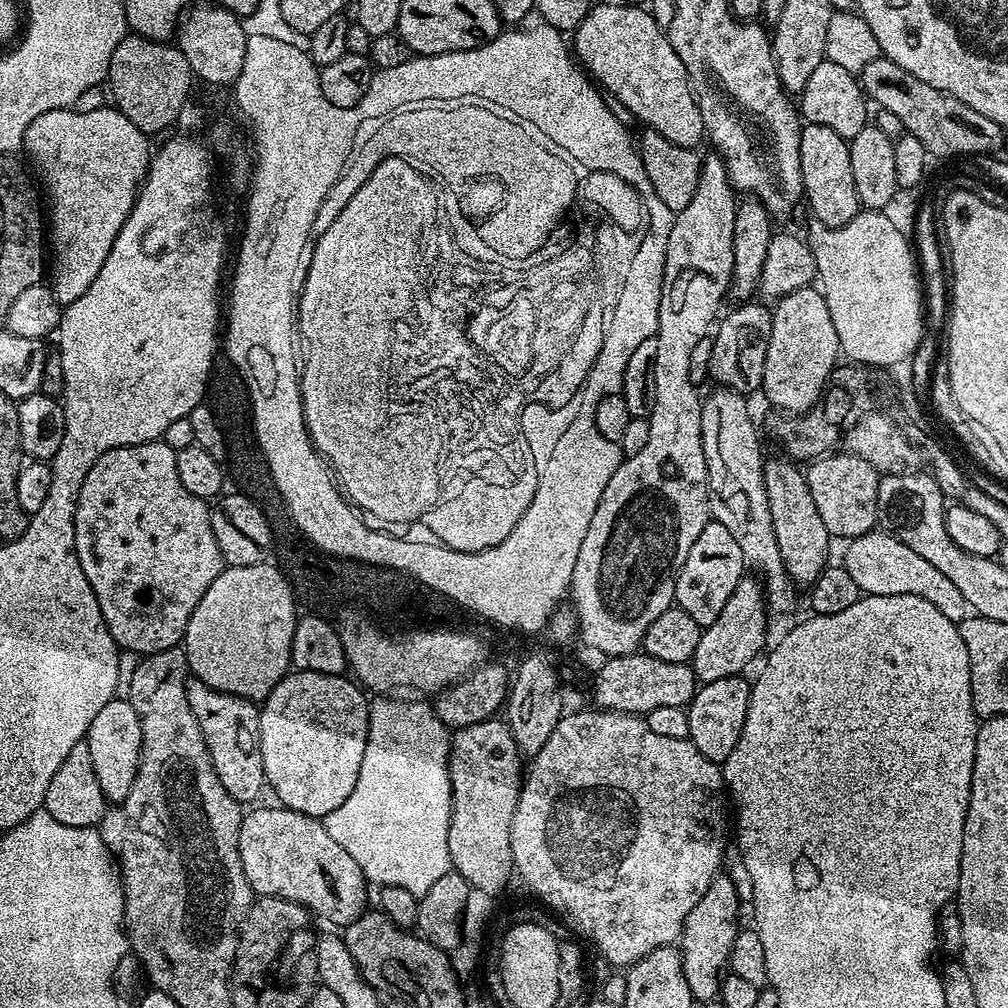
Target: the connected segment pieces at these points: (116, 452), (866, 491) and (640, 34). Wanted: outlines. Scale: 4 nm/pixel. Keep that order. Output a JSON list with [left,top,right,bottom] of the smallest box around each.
[[74,439,226,657],[806,450,881,542],[574,3,705,148]]

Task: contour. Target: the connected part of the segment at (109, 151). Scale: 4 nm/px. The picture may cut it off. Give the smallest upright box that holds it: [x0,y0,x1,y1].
[23,106,150,306]

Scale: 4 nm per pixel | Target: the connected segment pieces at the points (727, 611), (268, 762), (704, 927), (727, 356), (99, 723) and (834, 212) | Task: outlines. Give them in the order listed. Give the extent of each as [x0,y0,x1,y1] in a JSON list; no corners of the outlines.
[[690,574,770,684],[260,670,370,818],[678,874,742,1001],[708,303,772,394],[86,698,142,805],[800,123,862,228]]

